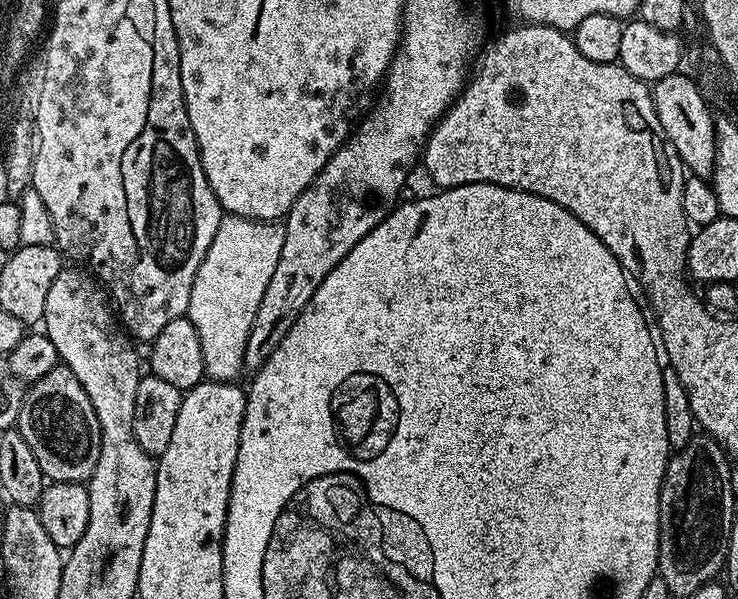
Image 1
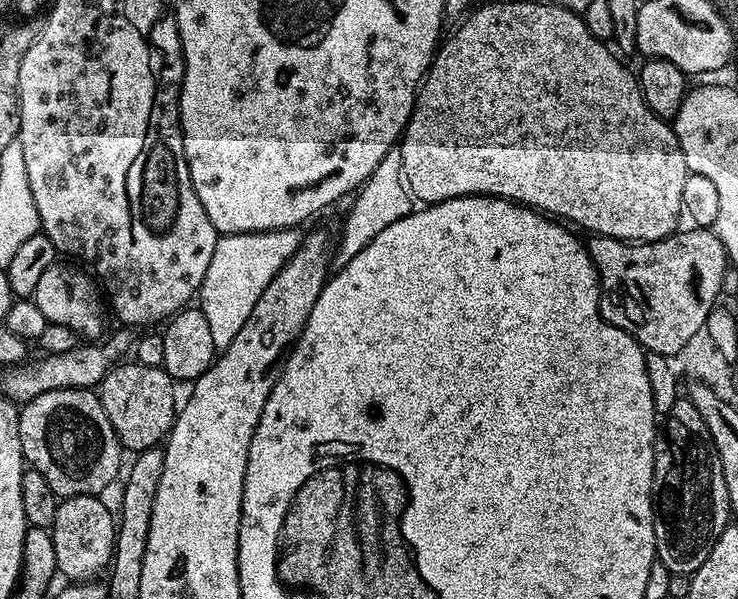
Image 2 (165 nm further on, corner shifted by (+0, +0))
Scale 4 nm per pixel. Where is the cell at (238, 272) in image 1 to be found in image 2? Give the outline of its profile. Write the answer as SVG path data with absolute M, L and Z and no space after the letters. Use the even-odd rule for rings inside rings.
M299 227L279 228L273 232L243 232L242 234L221 235L214 246L214 255L210 257L210 266L206 270L206 278L198 289L198 306L202 314L206 314L206 322L210 325L210 334L214 337L214 346L223 350L234 342L238 330L246 326L246 318L250 318L250 310L258 306L258 298L262 298L262 290L270 286L272 279L286 266L295 252L300 248L302 232Z

